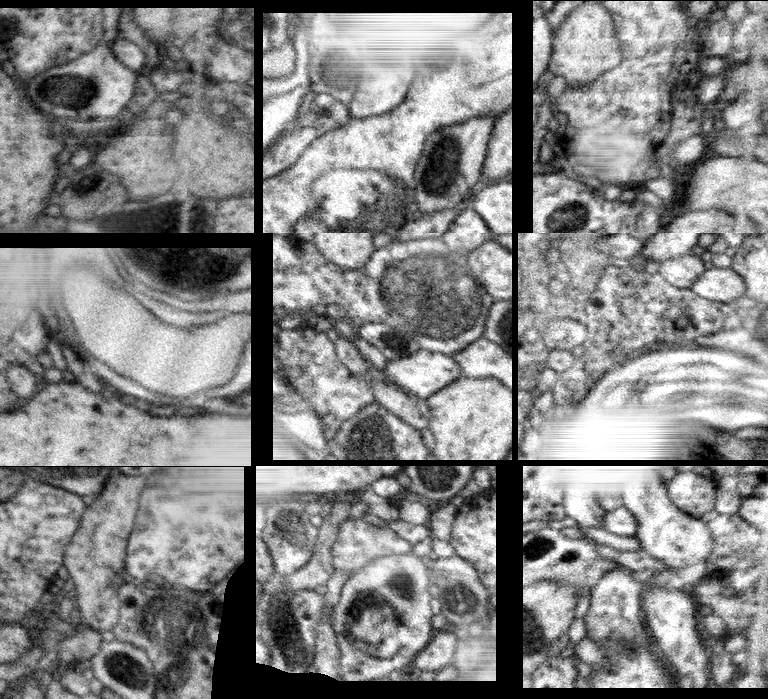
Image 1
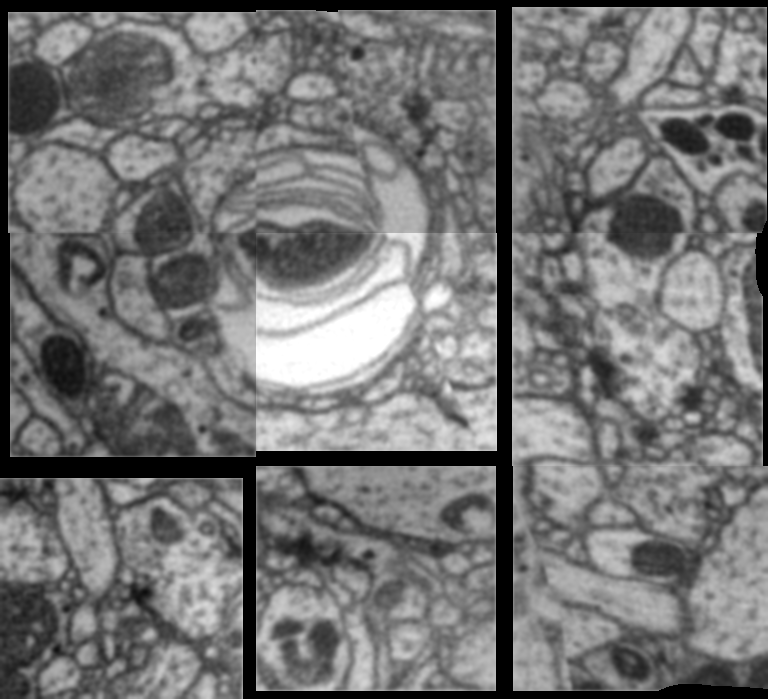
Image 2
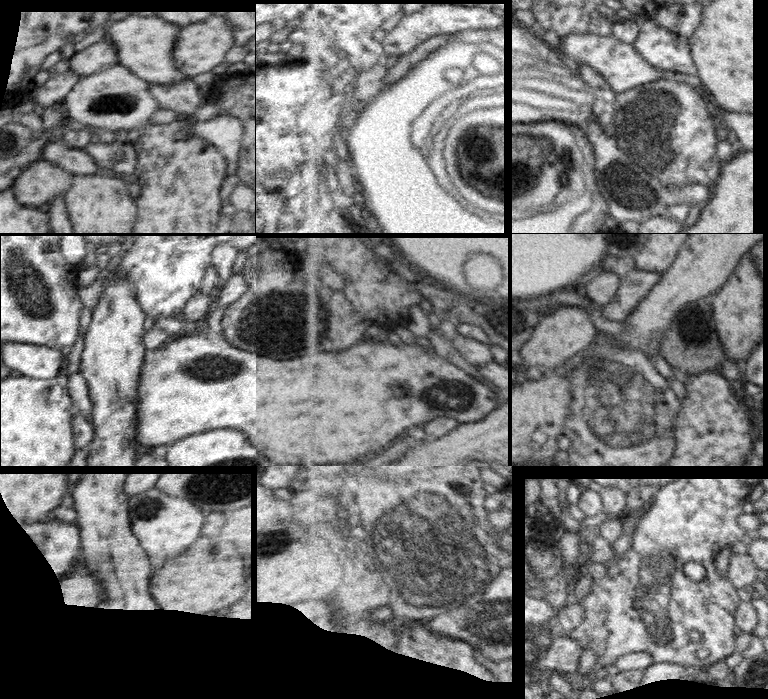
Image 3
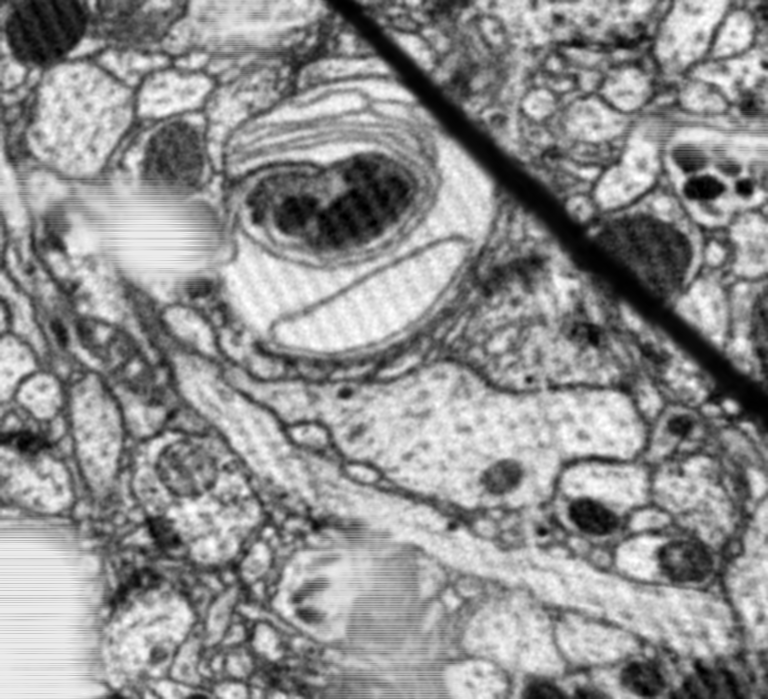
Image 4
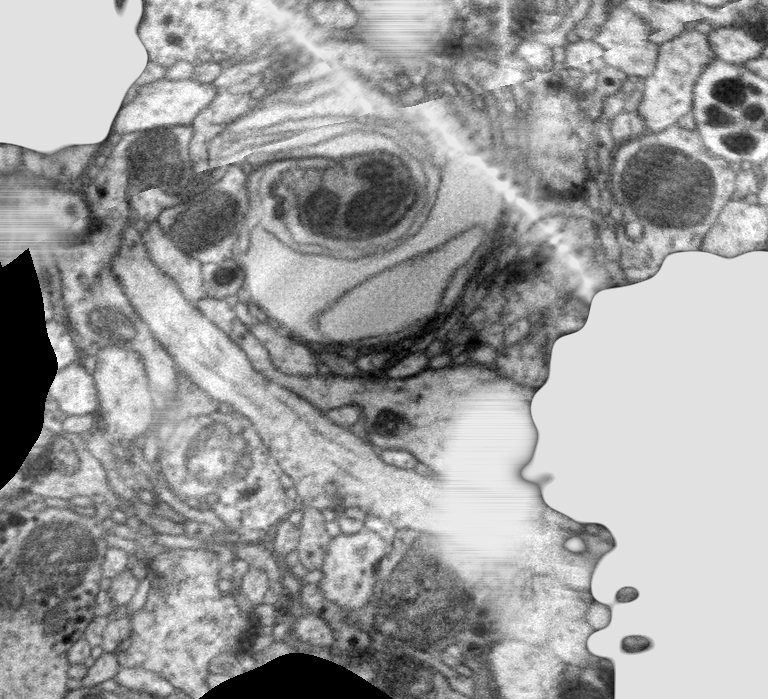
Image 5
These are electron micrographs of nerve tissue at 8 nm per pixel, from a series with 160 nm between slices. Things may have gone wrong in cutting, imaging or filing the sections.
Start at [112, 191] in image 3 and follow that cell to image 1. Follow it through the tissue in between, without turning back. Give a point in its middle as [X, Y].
[582, 47]

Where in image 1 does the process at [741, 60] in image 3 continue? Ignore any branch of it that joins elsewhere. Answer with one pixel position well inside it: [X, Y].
[475, 421]

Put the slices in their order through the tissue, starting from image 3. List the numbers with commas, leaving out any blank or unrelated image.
3, 5, 4, 2, 1

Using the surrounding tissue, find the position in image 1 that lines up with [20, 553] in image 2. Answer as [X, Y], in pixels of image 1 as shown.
[170, 549]

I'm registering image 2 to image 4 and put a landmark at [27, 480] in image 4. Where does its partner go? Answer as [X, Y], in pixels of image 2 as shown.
[17, 546]

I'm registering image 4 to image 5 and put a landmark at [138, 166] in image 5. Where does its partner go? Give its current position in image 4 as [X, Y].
[162, 158]

